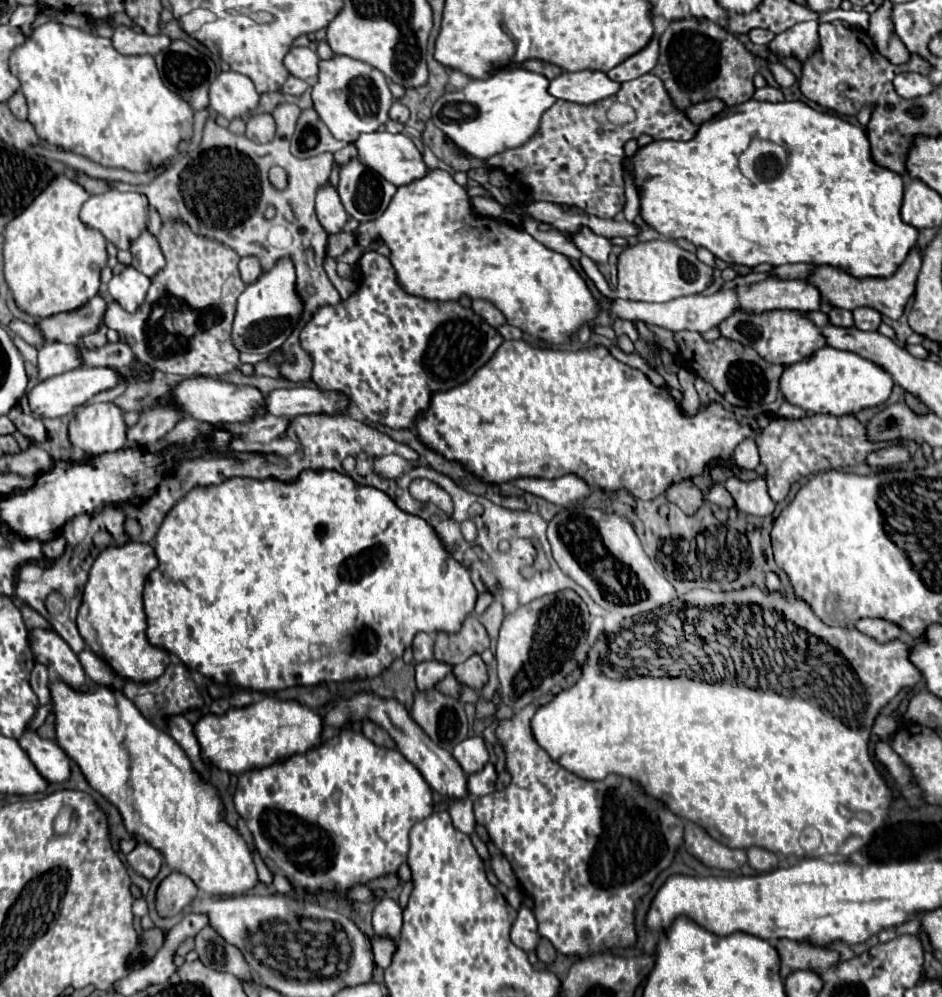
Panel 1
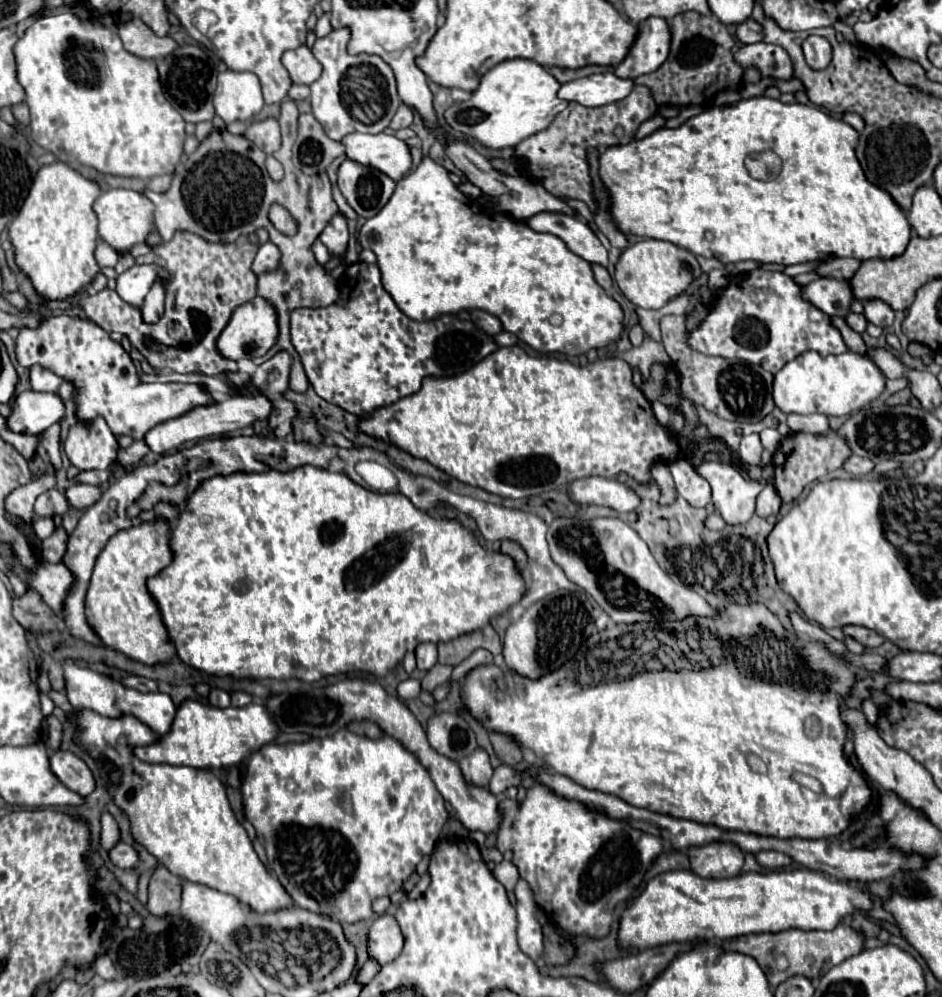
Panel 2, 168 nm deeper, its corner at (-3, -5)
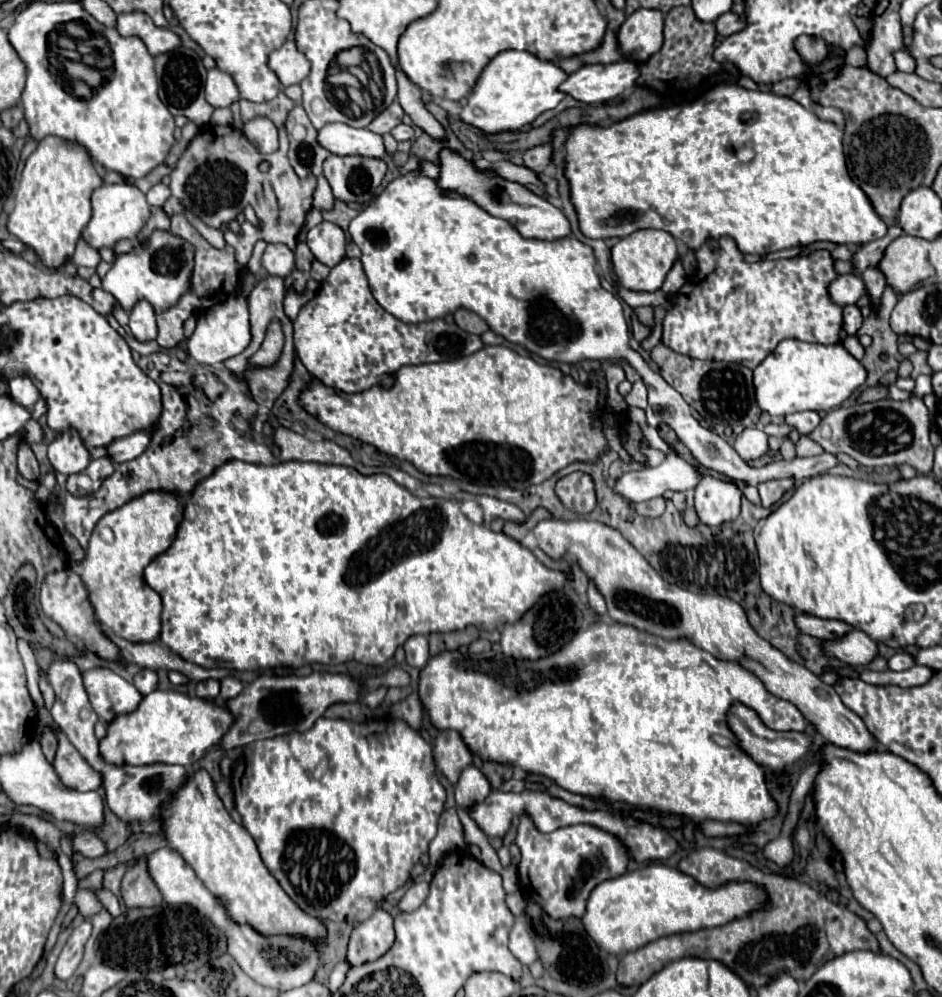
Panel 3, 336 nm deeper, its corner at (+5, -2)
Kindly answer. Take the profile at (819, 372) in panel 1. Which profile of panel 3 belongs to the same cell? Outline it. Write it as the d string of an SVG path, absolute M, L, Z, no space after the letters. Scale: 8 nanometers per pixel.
M782 340L778 348L754 370L756 402L770 416L786 416L800 410L830 412L866 382L868 372L842 344L822 346L800 340Z

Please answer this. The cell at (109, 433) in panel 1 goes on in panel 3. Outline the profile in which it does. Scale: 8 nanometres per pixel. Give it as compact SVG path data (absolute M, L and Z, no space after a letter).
M66 430L54 438L54 442L48 446L48 458L56 472L62 472L66 476L82 472L90 462L90 450L84 446L80 434L76 430Z

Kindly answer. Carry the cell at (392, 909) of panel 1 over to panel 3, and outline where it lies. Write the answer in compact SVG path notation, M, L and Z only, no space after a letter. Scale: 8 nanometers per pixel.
M378 908L370 918L366 918L352 930L346 960L354 966L378 960L382 954L386 954L386 950L390 950L392 944L392 916L386 910Z

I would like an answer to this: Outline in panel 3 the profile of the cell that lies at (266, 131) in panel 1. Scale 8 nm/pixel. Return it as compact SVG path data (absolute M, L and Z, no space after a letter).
M252 118L242 126L242 132L260 152L270 154L278 150L278 132L274 122L270 122L268 118Z

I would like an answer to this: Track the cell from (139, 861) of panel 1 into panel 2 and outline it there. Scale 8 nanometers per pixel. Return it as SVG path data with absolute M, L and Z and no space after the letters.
M118 841L118 843L108 851L108 857L110 857L110 861L112 861L116 867L120 867L120 869L134 869L134 865L136 865L136 861L138 861L138 853L136 853L130 845L126 845L126 843L122 843L122 841Z

